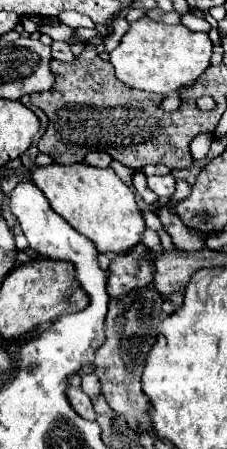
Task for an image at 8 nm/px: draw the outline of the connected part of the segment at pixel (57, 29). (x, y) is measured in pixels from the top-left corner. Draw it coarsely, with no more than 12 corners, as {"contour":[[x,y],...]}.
{"contour":[[45,24],[41,32],[53,40],[69,42],[75,38],[75,30],[63,24]]}

